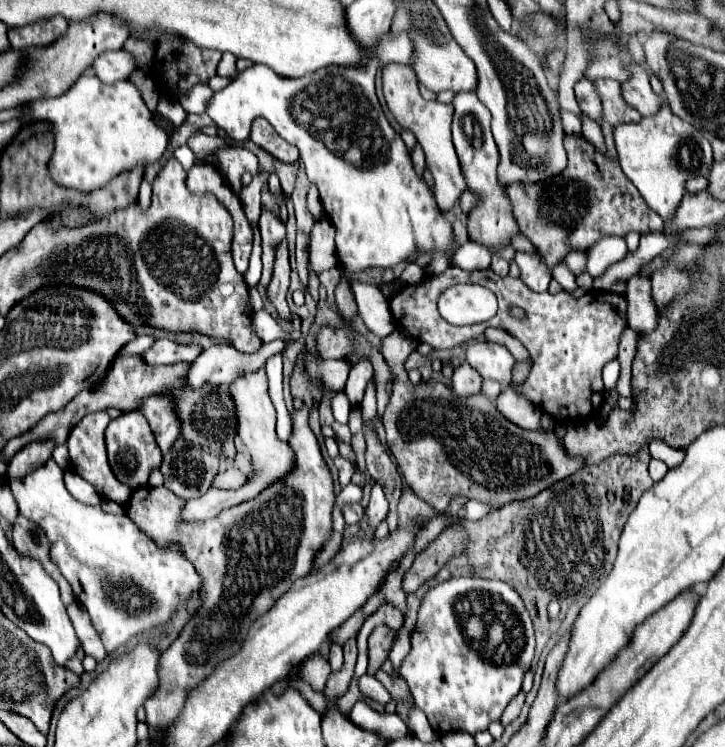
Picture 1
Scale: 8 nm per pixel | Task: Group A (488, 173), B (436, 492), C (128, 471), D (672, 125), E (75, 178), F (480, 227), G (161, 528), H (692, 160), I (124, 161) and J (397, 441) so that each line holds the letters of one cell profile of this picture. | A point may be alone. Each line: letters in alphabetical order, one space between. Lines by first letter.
A F
B J
C
D H
E I
G

